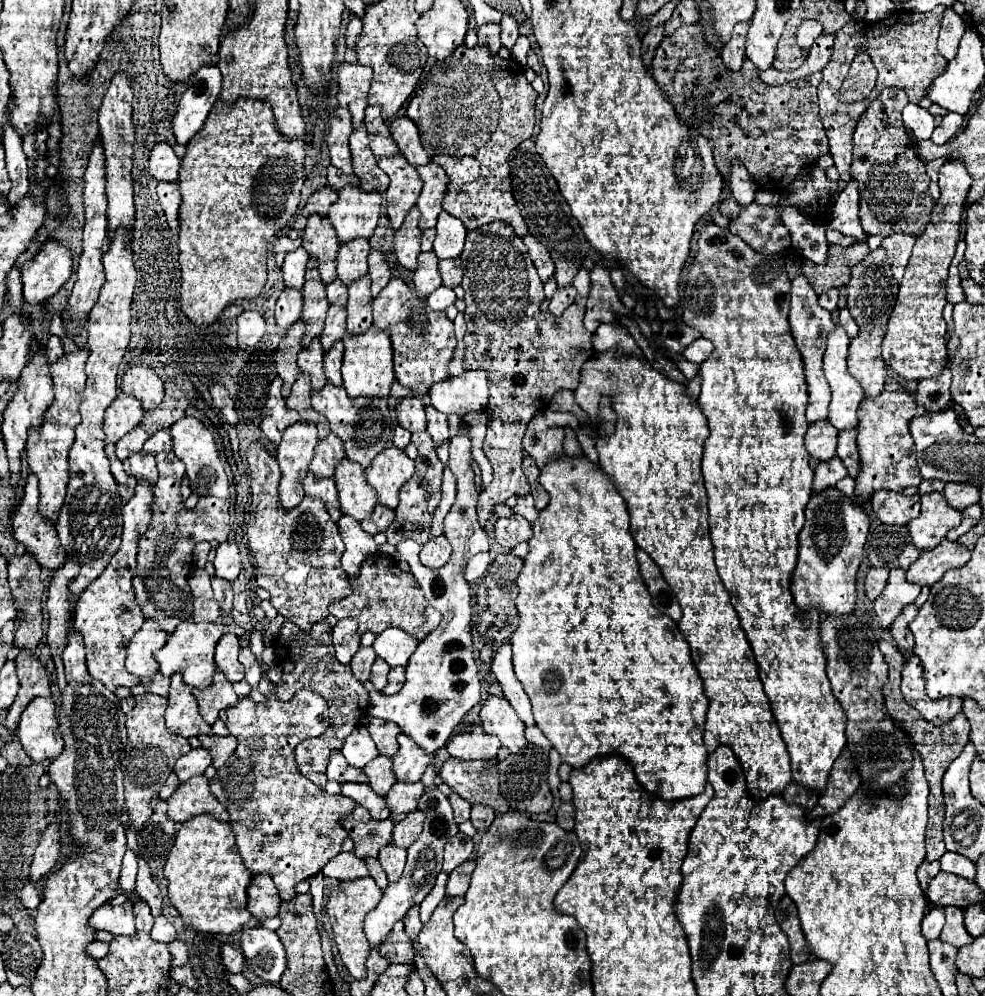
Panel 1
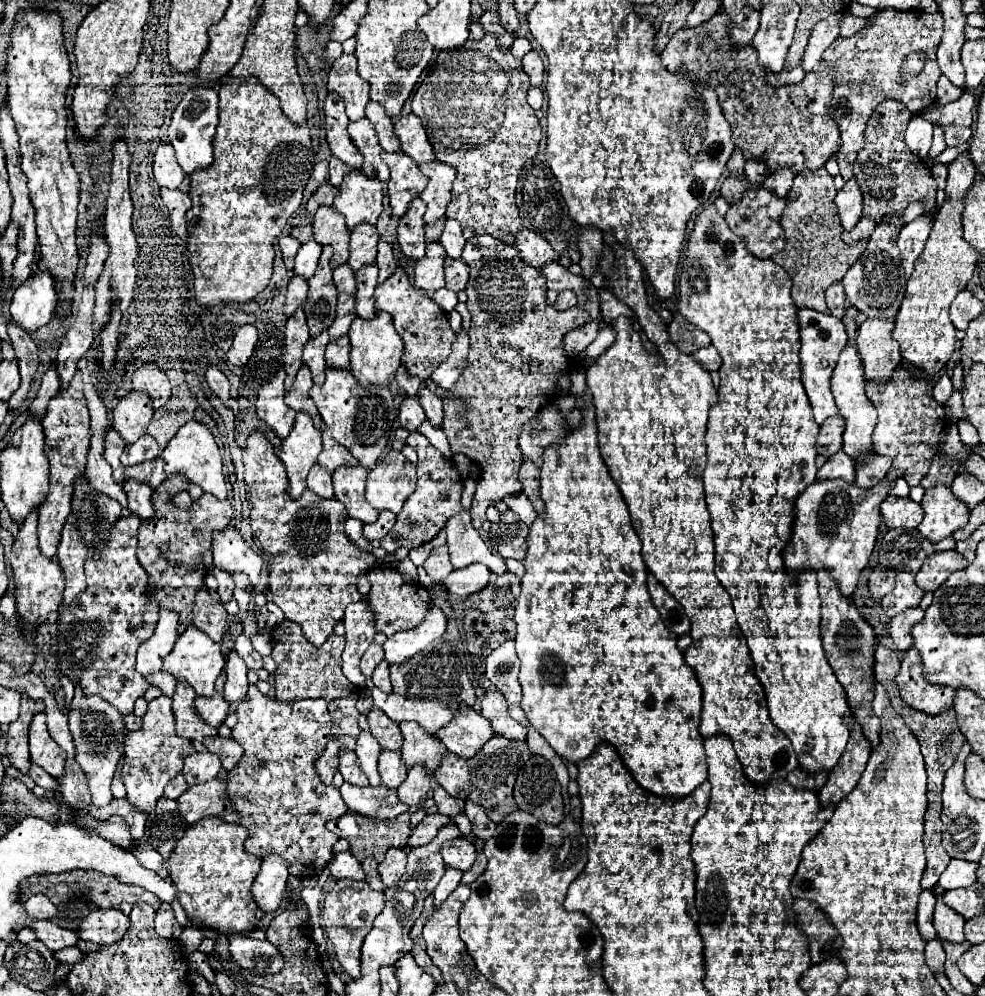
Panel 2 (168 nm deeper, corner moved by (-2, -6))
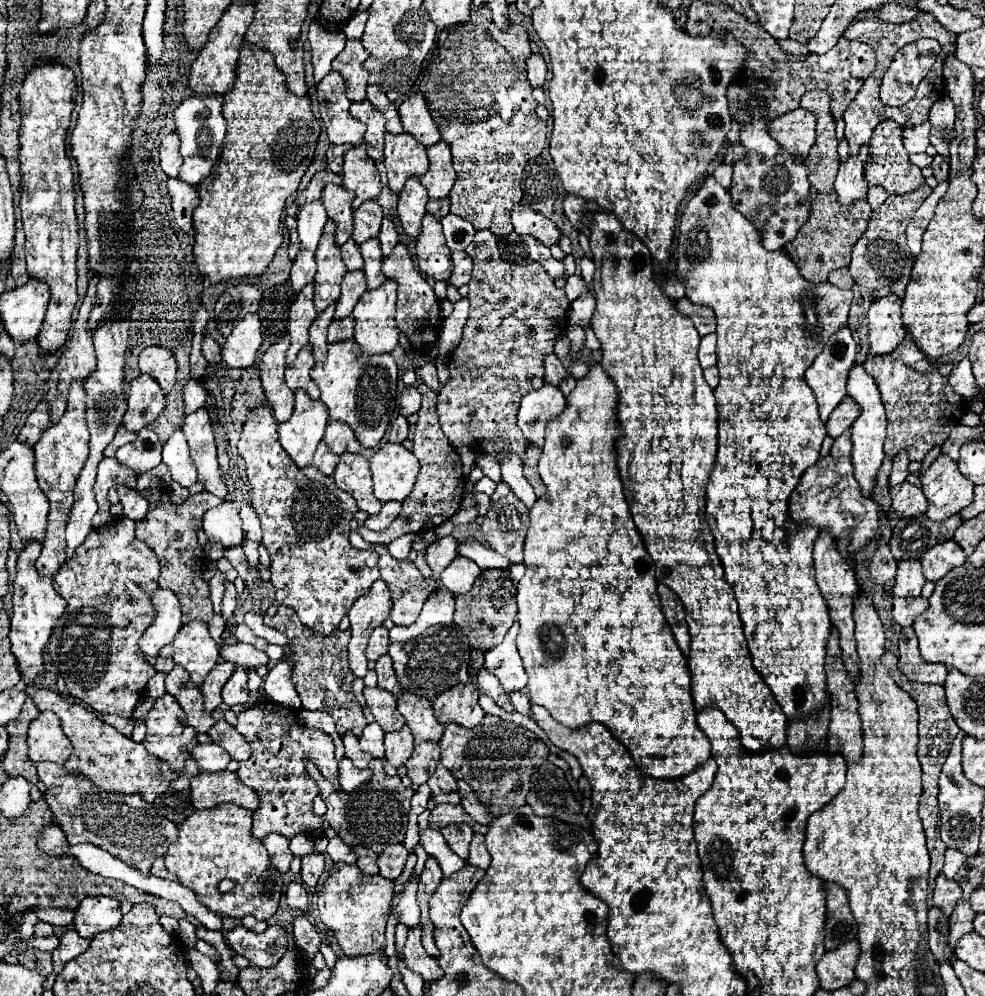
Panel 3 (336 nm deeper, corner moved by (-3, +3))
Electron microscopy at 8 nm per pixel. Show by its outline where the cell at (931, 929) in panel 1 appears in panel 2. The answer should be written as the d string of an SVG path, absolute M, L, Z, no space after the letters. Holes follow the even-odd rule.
M931 939L925 945L925 961L931 967L931 971L943 971L943 963L945 963L945 951L943 951L943 943L939 939Z

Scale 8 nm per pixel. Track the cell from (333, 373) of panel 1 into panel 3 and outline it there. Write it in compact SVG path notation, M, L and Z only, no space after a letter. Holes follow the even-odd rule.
M352 314L342 320L332 320L328 326L328 342L342 342L354 336L354 318Z

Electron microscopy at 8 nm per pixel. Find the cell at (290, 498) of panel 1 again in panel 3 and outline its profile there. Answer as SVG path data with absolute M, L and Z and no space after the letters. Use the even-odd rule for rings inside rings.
M296 390L296 404L290 420L278 426L282 448L302 470L312 462L314 450L324 436L328 410L322 400L312 400L308 392Z

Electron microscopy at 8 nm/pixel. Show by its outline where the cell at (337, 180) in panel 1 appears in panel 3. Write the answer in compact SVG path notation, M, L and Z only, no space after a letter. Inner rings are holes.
M330 146L326 156L328 156L328 168L336 174L342 174L342 154L346 152L348 146Z

